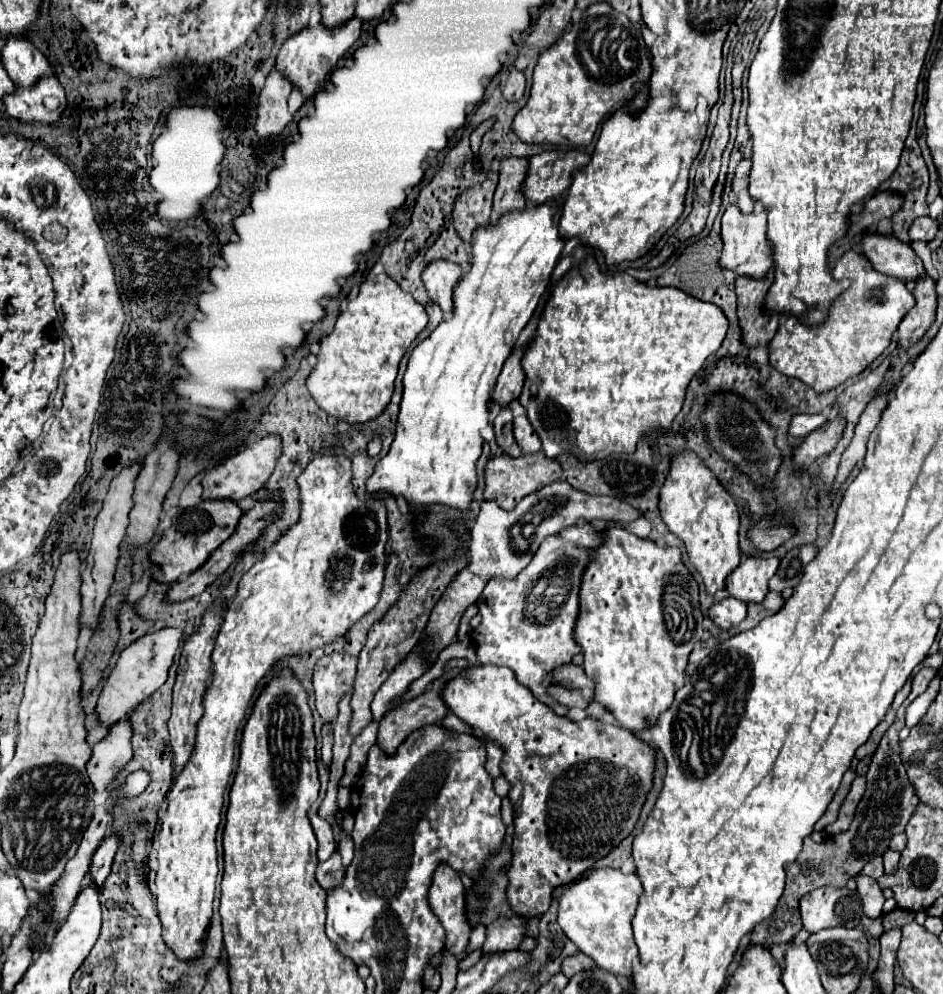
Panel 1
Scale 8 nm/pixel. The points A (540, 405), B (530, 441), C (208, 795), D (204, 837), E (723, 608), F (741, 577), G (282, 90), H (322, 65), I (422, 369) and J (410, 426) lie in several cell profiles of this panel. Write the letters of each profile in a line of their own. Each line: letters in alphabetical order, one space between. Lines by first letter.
A
B
C D
E
F
G
H
I J

